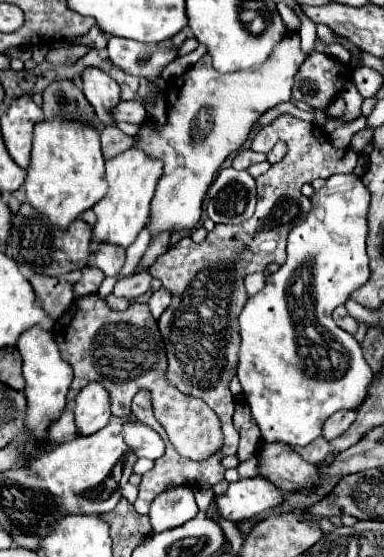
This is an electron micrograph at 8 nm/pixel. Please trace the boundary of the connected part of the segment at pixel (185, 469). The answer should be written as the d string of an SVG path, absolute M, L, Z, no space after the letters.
M282 113L272 119L260 129L256 137L276 137L278 141L284 141L288 145L286 157L256 179L256 213L240 225L216 225L214 231L210 231L202 243L194 243L190 237L182 237L180 241L170 245L170 249L162 257L158 257L148 269L150 275L154 279L160 279L162 287L172 295L168 309L158 319L168 357L166 379L182 393L200 397L210 405L210 409L218 415L222 423L226 445L220 453L212 455L204 463L180 457L180 453L176 453L176 449L170 445L164 427L156 421L152 413L150 393L138 391L132 401L132 415L138 421L150 425L166 441L166 453L156 461L152 471L142 475L142 483L138 486L139 493L133 506L141 515L148 514L154 498L166 489L166 483L170 481L190 487L212 487L224 479L222 459L226 455L236 455L238 449L238 431L232 425L234 397L228 389L228 383L236 375L240 345L238 315L248 299L244 277L248 273L266 271L270 263L286 261L286 237L292 231L292 225L302 223L312 209L310 199L300 193L300 187L318 178L328 179L336 173L352 173L358 163L358 153L354 149L336 149L318 125L298 119L290 113Z

